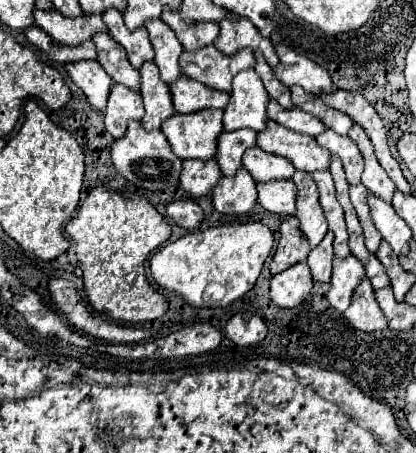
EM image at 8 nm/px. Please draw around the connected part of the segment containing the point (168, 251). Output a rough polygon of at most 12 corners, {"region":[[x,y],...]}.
{"region":[[209,227],[151,257],[159,287],[227,307],[255,285],[273,233]]}

